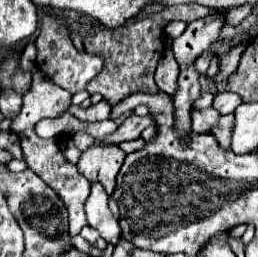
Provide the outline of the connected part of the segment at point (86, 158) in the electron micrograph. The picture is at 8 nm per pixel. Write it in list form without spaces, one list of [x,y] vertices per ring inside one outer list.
[[[95,142],[93,146],[81,152],[77,168],[87,180],[101,182],[105,192],[111,194],[115,188],[115,176],[123,160],[125,160],[125,152],[119,146],[113,146],[113,144],[103,146]]]

